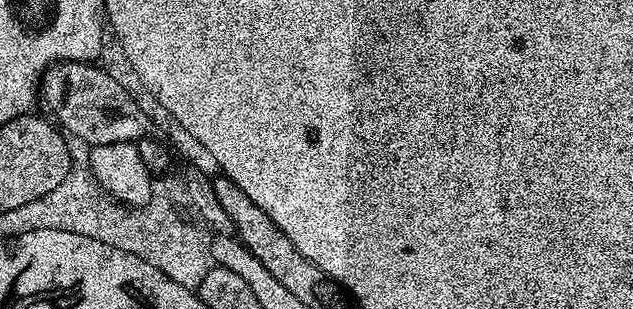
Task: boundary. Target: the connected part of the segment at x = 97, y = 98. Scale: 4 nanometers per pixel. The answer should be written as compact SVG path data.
M63 61L49 67L40 82L43 104L52 111L55 122L71 137L78 138L87 146L114 144L116 142L136 143L153 132L154 126L148 115L135 101L129 88L121 80L112 77L97 64L83 61Z

